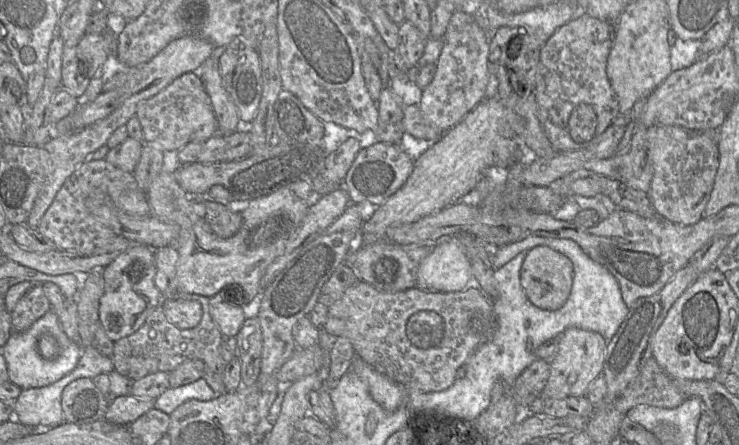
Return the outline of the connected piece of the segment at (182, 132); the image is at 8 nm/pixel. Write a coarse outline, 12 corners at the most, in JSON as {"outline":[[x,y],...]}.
{"outline":[[197,72],[140,102],[144,142],[177,152],[218,132]]}

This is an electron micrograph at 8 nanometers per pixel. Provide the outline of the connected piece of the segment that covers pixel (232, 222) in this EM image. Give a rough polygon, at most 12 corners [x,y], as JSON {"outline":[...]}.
{"outline":[[203,199],[204,219],[217,236],[229,238],[243,222],[240,212]]}

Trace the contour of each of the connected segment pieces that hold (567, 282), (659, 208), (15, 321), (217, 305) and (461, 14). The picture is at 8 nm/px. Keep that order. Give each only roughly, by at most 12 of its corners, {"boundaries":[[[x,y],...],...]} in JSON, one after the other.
{"boundaries":[[[548,246],[530,249],[520,284],[555,311],[570,294],[573,265]],[[653,126],[647,195],[660,218],[700,221],[719,166],[705,131]],[[33,284],[11,312],[12,332],[27,331],[50,310]],[[226,289],[209,300],[224,337],[238,334],[245,315]],[[455,10],[423,116],[445,133],[485,97],[490,36]]]}

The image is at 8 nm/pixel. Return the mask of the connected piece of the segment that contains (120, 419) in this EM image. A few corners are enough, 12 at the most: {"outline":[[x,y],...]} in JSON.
{"outline":[[111,399],[105,419],[128,427],[154,408],[155,399]]}

